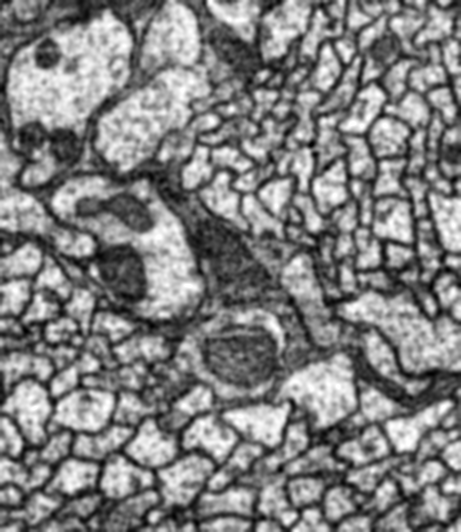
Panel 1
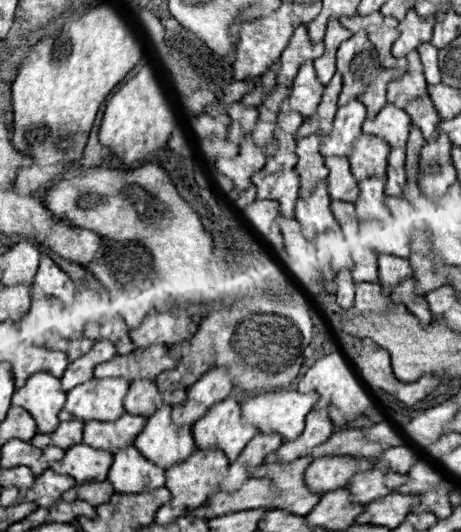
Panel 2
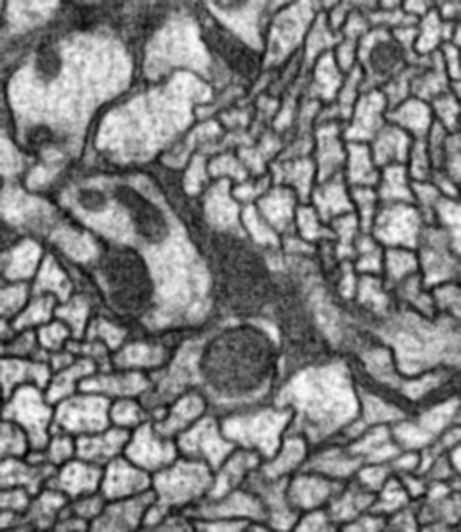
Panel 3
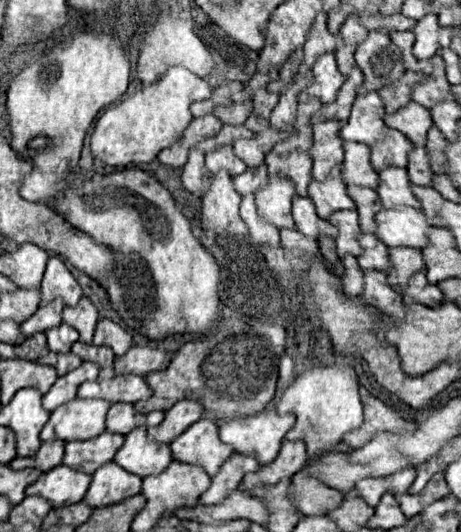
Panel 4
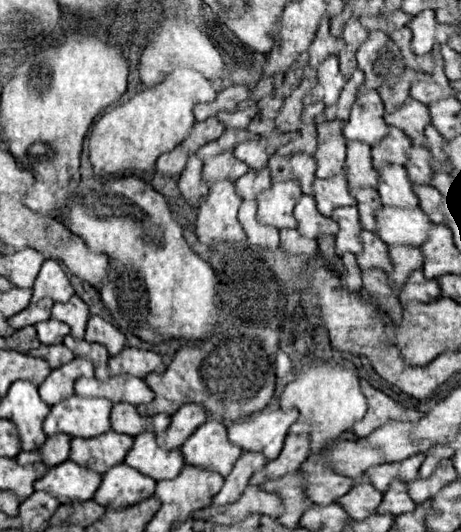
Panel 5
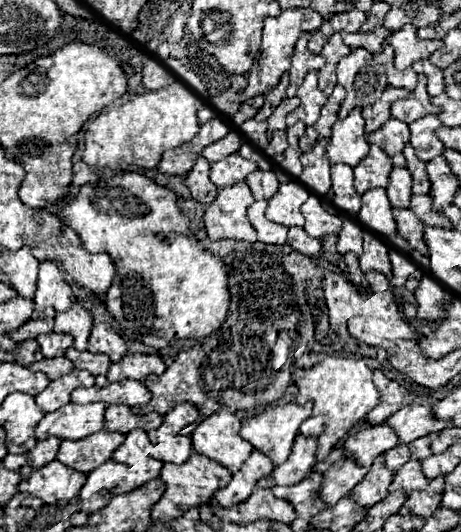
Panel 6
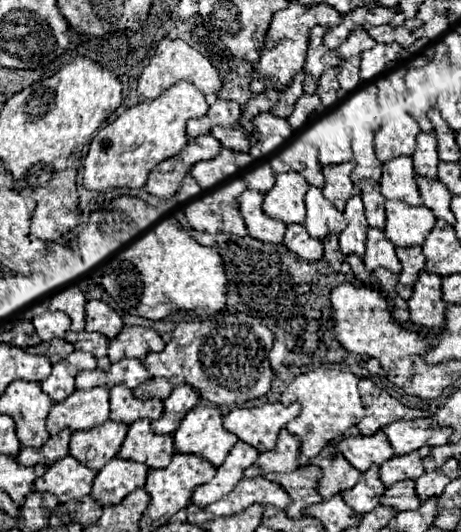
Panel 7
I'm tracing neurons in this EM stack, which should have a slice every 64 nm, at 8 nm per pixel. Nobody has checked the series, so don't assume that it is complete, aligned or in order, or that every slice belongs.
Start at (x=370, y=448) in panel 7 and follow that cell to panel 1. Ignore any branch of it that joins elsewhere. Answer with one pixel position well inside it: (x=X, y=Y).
(x=321, y=458)

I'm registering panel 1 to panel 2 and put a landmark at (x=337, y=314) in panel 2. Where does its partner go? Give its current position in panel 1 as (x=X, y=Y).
(x=340, y=303)

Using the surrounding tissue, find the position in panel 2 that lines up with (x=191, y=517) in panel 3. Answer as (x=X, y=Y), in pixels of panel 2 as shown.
(x=206, y=516)

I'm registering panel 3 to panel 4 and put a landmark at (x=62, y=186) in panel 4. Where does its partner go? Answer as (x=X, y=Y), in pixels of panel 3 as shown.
(x=67, y=181)

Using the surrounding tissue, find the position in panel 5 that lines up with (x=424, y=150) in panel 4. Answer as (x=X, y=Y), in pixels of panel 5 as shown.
(x=421, y=146)

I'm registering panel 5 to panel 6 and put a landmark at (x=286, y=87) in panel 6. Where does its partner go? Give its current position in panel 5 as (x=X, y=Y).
(x=307, y=72)

